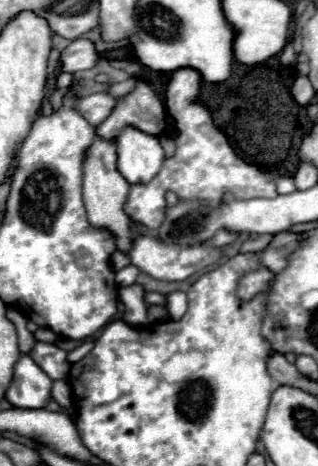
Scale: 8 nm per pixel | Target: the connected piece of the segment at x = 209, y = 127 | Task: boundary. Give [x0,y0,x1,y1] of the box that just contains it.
[124,69,276,229]

